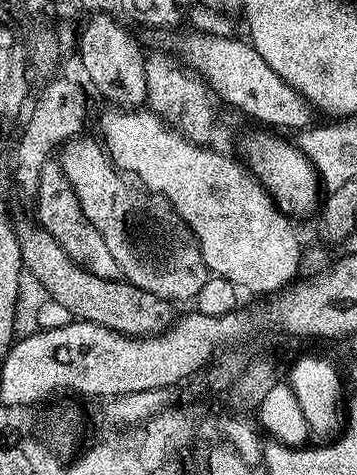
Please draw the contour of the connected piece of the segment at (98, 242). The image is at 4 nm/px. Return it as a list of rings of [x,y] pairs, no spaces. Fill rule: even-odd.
[[[46,177],[42,180],[41,188],[36,196],[37,222],[48,233],[52,233],[52,237],[56,237],[56,241],[64,249],[64,253],[68,253],[68,257],[72,257],[72,261],[80,264],[85,271],[105,279],[119,278],[120,272],[116,265],[116,257],[112,257],[112,252],[104,243],[104,237],[100,235],[96,225],[92,225],[84,217],[84,209],[76,197],[72,185],[65,177],[57,178]]]

